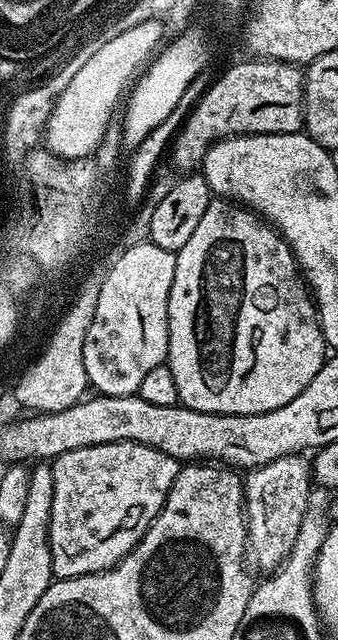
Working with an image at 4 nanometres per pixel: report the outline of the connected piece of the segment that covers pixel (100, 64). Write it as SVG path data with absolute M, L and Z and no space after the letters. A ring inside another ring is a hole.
M148 20L144 24L128 28L128 32L120 32L120 36L108 40L89 57L51 108L44 133L44 146L49 153L71 160L88 157L98 149L110 126L110 113L113 112L114 105L123 101L140 71L155 57L162 33L162 23Z

